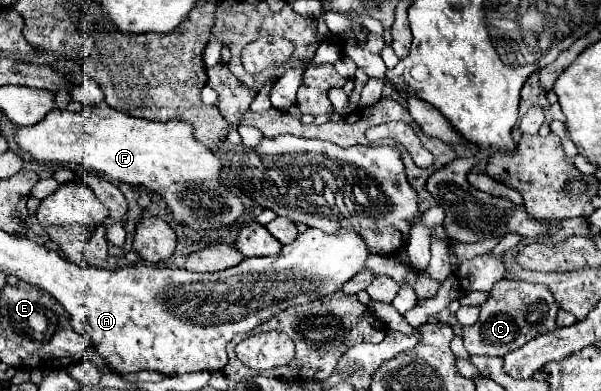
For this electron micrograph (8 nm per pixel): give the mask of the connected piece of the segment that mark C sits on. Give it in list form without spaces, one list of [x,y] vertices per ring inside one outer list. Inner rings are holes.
[[[519,280],[497,282],[487,302],[481,306],[479,320],[473,326],[463,328],[465,350],[477,356],[505,356],[507,352],[523,346],[523,342],[555,330],[557,310],[559,306],[545,284],[529,284]]]

